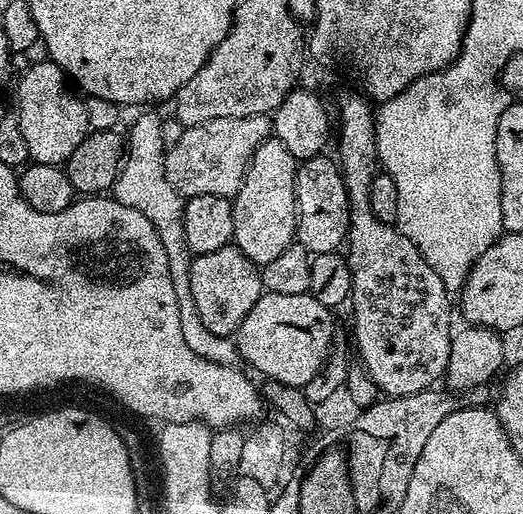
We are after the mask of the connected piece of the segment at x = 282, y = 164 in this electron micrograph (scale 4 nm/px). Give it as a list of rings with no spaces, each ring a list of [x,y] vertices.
[[[276,139],[265,141],[255,151],[243,183],[236,197],[232,198],[235,211],[232,244],[258,267],[271,263],[271,259],[277,258],[282,251],[287,251],[289,245],[294,244],[297,235],[295,179],[298,164],[283,143]]]

